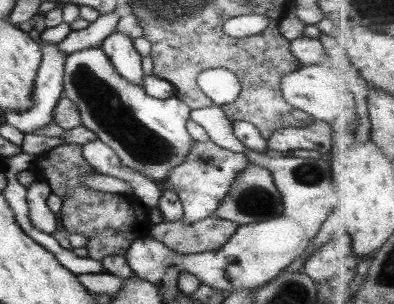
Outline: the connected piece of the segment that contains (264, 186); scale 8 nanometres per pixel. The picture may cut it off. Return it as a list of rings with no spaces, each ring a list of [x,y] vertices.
[[[245,163],[238,175],[233,178],[228,191],[222,196],[221,202],[214,208],[213,217],[230,220],[238,225],[259,222],[282,213],[280,194],[274,185],[271,173],[261,165]]]

